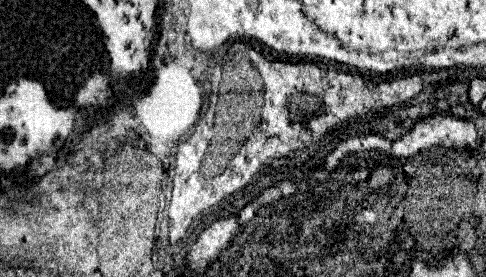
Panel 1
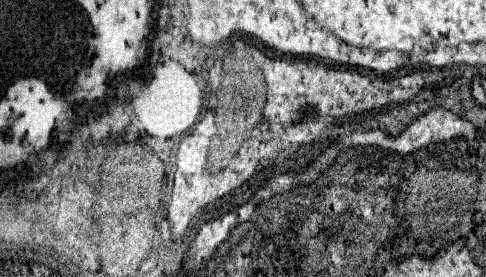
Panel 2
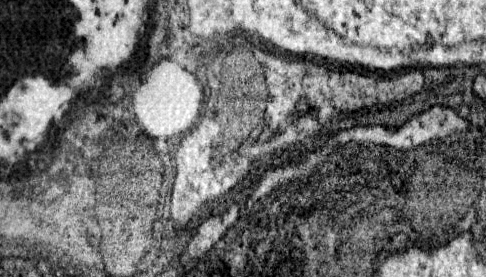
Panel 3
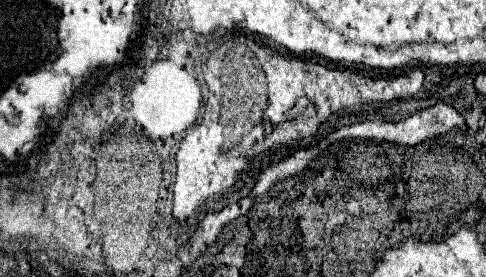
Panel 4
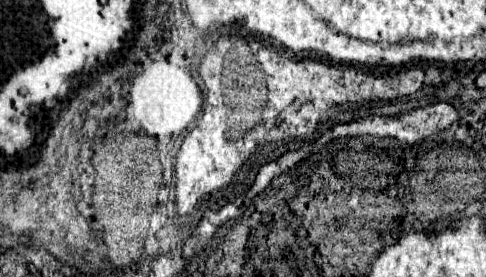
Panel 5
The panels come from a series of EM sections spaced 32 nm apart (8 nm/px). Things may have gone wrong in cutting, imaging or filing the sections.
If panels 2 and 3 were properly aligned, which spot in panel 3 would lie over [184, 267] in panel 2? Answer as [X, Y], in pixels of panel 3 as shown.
[184, 267]

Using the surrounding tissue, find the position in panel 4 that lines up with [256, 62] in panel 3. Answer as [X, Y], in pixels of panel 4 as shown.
[256, 62]

